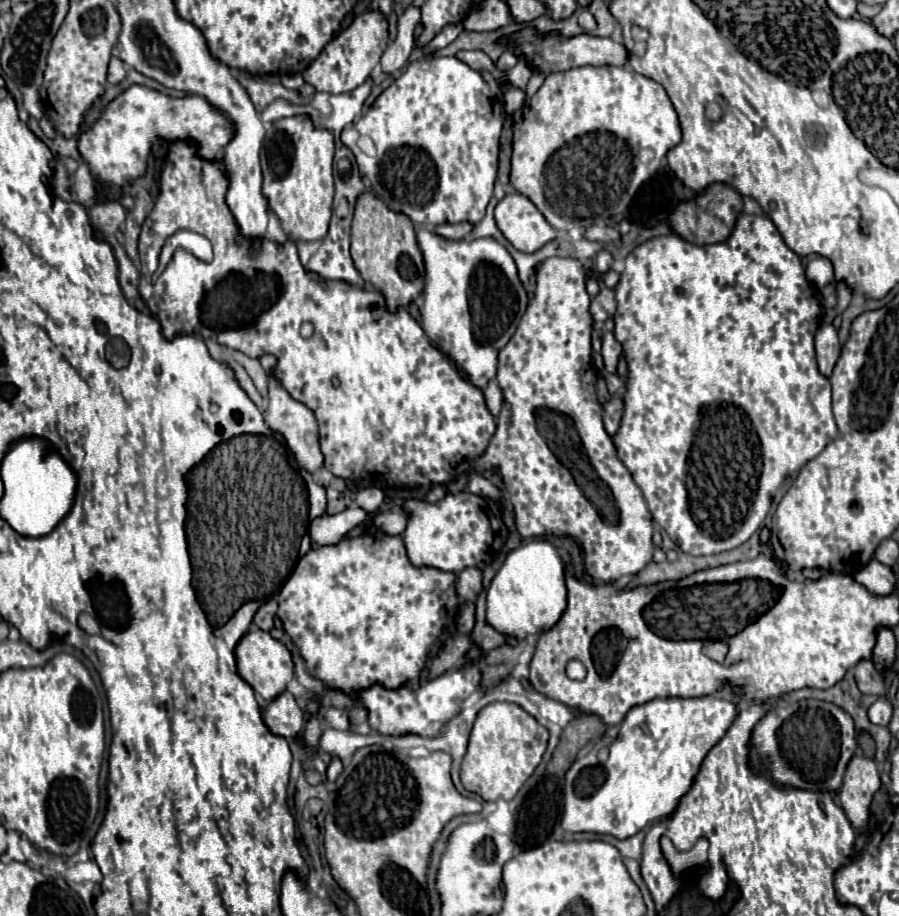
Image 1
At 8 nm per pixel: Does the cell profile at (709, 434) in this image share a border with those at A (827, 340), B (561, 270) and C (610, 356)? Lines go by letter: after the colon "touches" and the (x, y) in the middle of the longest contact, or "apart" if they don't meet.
A: touches (815, 353)
B: touches (634, 481)
C: touches (618, 341)

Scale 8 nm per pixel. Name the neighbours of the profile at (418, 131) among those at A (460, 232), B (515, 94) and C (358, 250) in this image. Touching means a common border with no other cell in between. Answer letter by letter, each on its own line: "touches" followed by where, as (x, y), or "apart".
A: touches (455, 223)
B: touches (503, 105)
C: touches (390, 207)

